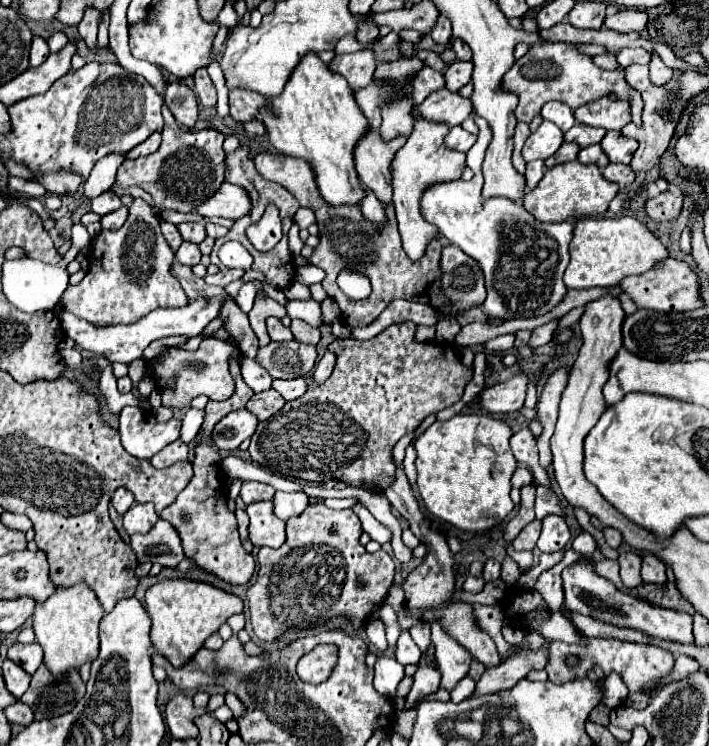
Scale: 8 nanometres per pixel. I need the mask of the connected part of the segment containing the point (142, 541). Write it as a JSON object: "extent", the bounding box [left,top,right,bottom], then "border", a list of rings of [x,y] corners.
{"extent":[130,519,184,567],"border":[[[162,519],[152,527],[150,533],[134,533],[130,537],[130,547],[140,563],[152,561],[160,563],[162,567],[176,567],[184,559],[182,543],[176,529]]]}

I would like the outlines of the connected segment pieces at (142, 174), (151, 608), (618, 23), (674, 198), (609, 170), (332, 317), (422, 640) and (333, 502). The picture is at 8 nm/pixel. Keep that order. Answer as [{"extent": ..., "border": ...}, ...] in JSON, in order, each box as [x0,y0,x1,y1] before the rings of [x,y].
[{"extent":[116,105,224,213],"border":[[[166,105],[162,107],[162,115],[166,123],[162,131],[162,147],[148,157],[124,159],[124,163],[118,167],[116,185],[122,189],[138,185],[152,195],[158,207],[190,213],[200,201],[212,197],[224,183],[224,169],[222,169],[224,135],[216,129],[184,133]]]},{"extent":[146,579,242,665],"border":[[[170,579],[152,585],[146,591],[146,611],[152,619],[152,643],[156,653],[164,655],[172,665],[186,665],[204,641],[228,621],[228,617],[242,613],[242,601],[208,583],[188,579]]]},{"extent":[604,9,648,33],"border":[[[620,9],[616,15],[604,19],[604,27],[618,31],[618,33],[642,31],[646,23],[648,23],[648,15],[638,9]]]},{"extent":[646,191,682,221],"border":[[[664,191],[652,199],[646,199],[646,213],[654,221],[672,221],[680,215],[682,195],[674,195],[672,191]]]},{"extent":[602,163,634,187],"border":[[[608,163],[606,169],[602,171],[602,175],[608,181],[618,183],[620,187],[628,187],[634,181],[634,171],[630,169],[630,165],[622,165],[622,163]]]},{"extent":[321,297,340,325],"border":[[[330,297],[326,298],[321,304],[322,316],[326,325],[332,325],[340,319],[340,310],[337,303]]]},{"extent":[409,622,431,654],"border":[[[420,622],[409,629],[409,633],[419,645],[419,648],[422,648],[422,653],[427,654],[428,648],[431,644],[431,631],[430,625],[428,623]]]},{"extent":[322,497,360,509],"border":[[[350,497],[350,499],[322,499],[324,505],[332,507],[332,509],[352,509],[354,505],[358,505],[360,501],[356,497]]]}]

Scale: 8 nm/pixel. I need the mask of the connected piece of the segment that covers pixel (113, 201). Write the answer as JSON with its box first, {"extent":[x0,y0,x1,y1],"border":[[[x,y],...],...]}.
{"extent":[90,191,122,215],"border":[[[104,191],[104,193],[98,195],[96,199],[92,199],[92,205],[90,205],[90,209],[92,209],[94,213],[98,213],[98,215],[108,215],[108,213],[120,209],[120,207],[122,207],[122,201],[120,201],[120,197],[118,197],[116,193],[112,193],[112,191]]]}

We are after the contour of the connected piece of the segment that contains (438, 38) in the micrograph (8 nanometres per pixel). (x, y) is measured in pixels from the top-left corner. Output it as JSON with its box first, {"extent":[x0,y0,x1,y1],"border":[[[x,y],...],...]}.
{"extent":[430,13,452,43],"border":[[[440,13],[436,25],[434,25],[432,31],[430,31],[430,37],[432,37],[436,43],[448,43],[450,35],[452,35],[452,23],[450,23],[448,17],[444,17],[444,15]]]}

